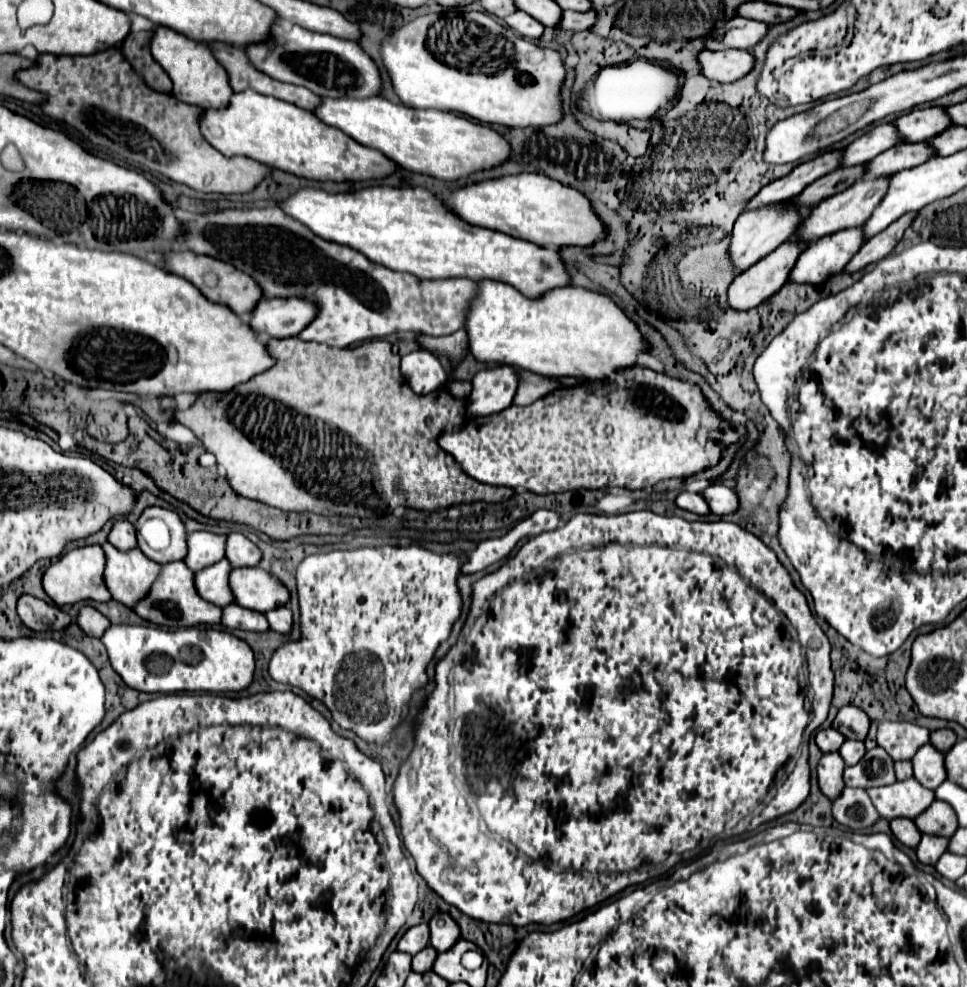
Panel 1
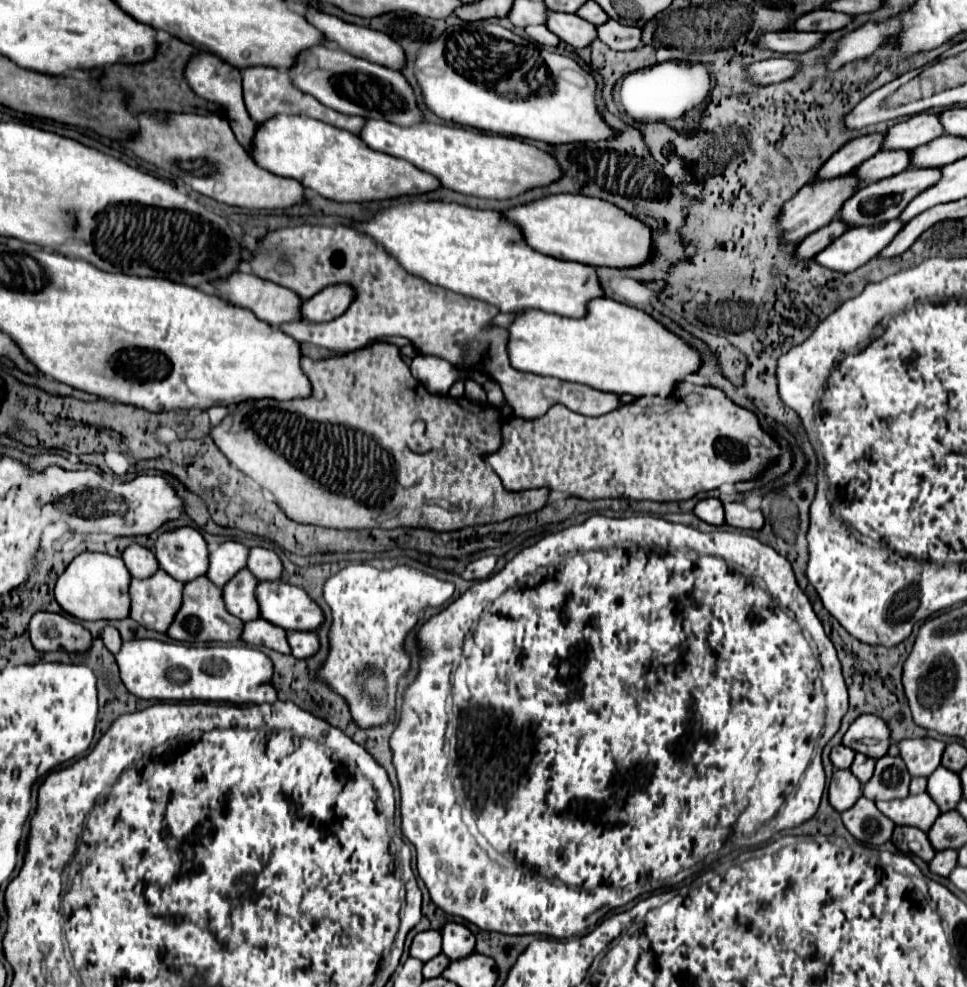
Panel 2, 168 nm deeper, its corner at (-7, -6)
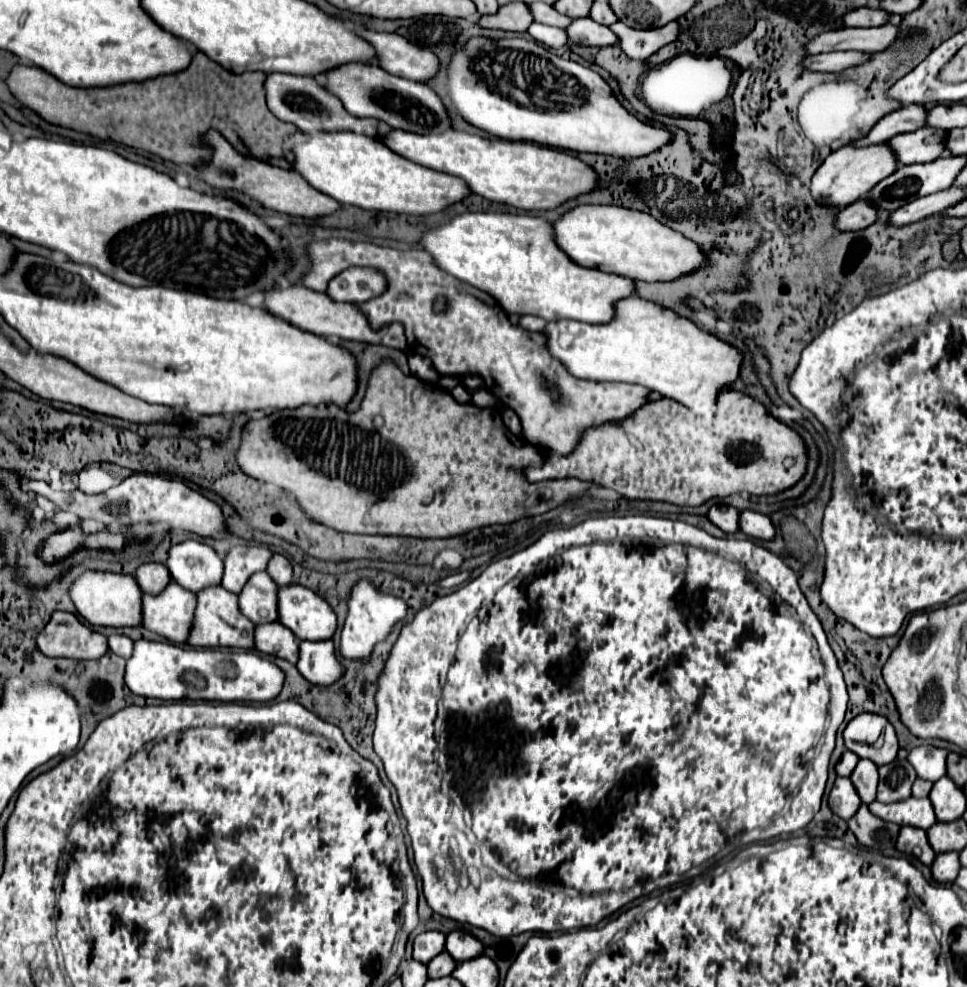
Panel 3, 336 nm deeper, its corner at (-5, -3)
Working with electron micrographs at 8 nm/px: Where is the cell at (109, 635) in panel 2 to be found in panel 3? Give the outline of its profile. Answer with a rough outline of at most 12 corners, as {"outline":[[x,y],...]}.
{"outline":[[111,635],[109,649],[119,657],[133,655],[133,641],[125,635]]}

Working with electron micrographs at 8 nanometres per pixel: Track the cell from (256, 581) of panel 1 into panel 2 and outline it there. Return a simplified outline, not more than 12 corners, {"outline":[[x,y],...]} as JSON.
{"outline":[[255,588],[261,618],[283,630],[317,630],[321,608],[303,588]]}

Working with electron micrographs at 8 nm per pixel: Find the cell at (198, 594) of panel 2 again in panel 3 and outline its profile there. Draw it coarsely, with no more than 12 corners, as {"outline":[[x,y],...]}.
{"outline":[[197,593],[189,645],[253,649],[237,595]]}

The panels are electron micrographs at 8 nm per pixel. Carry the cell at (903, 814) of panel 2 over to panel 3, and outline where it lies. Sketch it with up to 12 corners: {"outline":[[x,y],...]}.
{"outline":[[929,799],[869,803],[879,819],[929,829],[937,823]]}

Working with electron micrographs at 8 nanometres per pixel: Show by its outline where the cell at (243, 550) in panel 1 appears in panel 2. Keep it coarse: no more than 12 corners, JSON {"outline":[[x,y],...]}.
{"outline":[[249,548],[247,568],[257,580],[279,580],[273,550]]}

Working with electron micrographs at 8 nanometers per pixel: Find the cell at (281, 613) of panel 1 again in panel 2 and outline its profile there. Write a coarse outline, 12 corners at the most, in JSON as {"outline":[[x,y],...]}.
{"outline":[[287,632],[295,658],[309,658],[319,650],[315,632]]}

